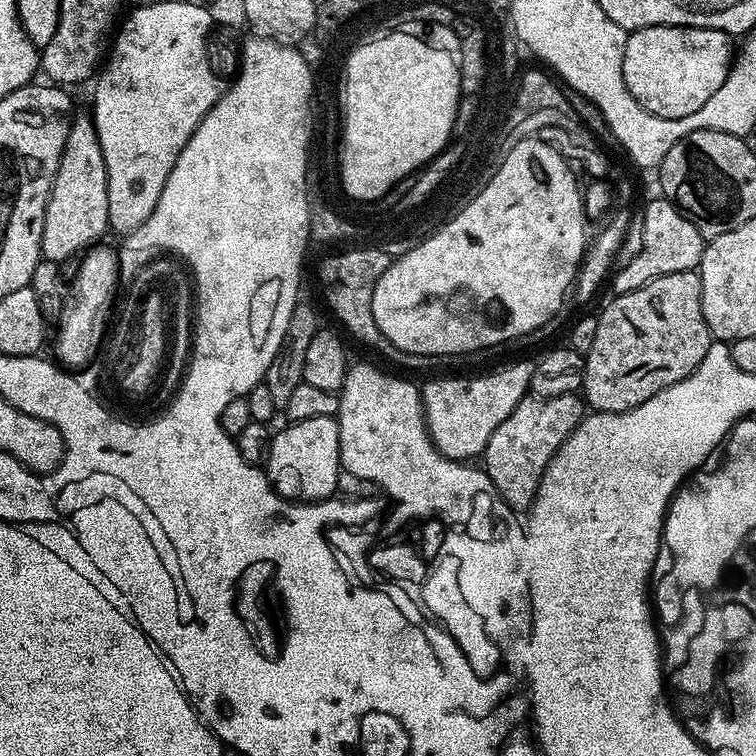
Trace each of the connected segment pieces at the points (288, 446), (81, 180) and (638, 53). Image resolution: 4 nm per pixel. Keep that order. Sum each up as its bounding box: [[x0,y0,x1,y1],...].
[[266,417,342,502],[40,115,108,262],[622,26,734,120]]

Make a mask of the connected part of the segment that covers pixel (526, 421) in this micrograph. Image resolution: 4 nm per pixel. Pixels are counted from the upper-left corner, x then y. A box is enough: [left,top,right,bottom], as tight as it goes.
[482,393,586,512]

